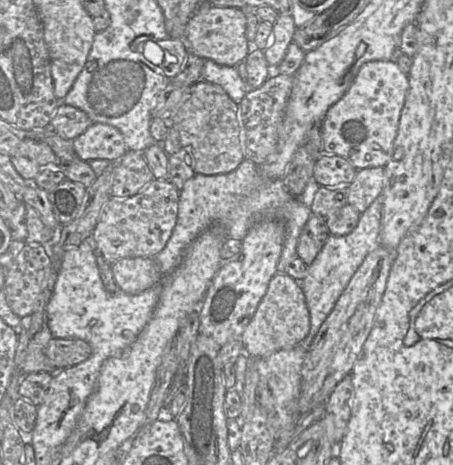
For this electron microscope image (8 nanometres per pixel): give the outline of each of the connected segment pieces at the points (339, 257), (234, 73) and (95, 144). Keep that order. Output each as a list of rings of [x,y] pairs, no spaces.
[[[382,193],[360,214],[356,227],[349,234],[342,236],[330,234],[313,263],[308,266],[306,277],[302,281],[298,281],[304,291],[310,313],[310,330],[300,344],[307,350],[365,257],[380,246],[380,232],[383,216]]]
[[[205,60],[201,80],[221,86],[238,105],[250,90],[246,84],[247,71],[244,62],[232,67],[219,65],[212,60]]]
[[[91,123],[78,137],[72,140],[77,158],[83,161],[106,159],[118,162],[127,151],[122,133],[105,123]]]

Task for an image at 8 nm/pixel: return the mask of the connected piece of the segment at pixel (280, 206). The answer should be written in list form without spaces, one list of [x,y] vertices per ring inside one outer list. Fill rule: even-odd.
[[[245,159],[230,173],[195,174],[185,182],[180,190],[175,228],[166,246],[155,259],[163,277],[180,265],[190,245],[206,230],[217,227],[225,237],[243,240],[257,222],[276,220],[285,227],[283,250],[277,268],[278,272],[287,273],[290,263],[298,256],[300,235],[312,215],[311,207],[289,194],[282,180],[265,178],[258,165]]]

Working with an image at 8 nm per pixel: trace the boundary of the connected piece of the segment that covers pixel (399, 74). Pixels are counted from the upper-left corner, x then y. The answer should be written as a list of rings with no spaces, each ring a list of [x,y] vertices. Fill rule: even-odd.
[[[373,60],[364,63],[344,95],[328,109],[325,115],[323,153],[345,158],[357,170],[384,167],[391,158],[408,89],[408,75],[400,70],[394,60]]]

